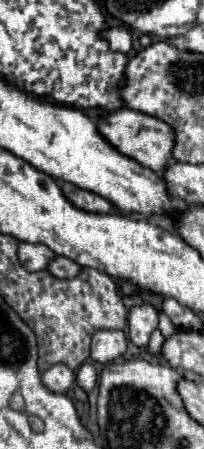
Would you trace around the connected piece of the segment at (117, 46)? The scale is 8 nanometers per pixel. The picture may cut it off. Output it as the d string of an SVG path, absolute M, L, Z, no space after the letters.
M113 27L104 32L110 38L112 50L127 54L132 49L132 36L126 27Z

